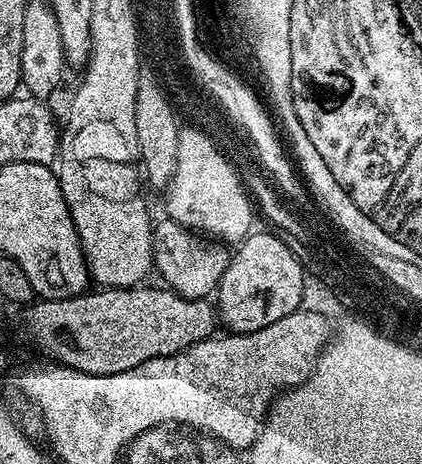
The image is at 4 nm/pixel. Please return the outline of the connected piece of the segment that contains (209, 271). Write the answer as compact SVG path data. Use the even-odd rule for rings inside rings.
M163 217L153 225L154 231L154 268L164 278L169 289L174 289L185 298L209 297L223 278L230 263L231 251L218 240L202 237L170 217ZM210 293L210 295L208 295Z

